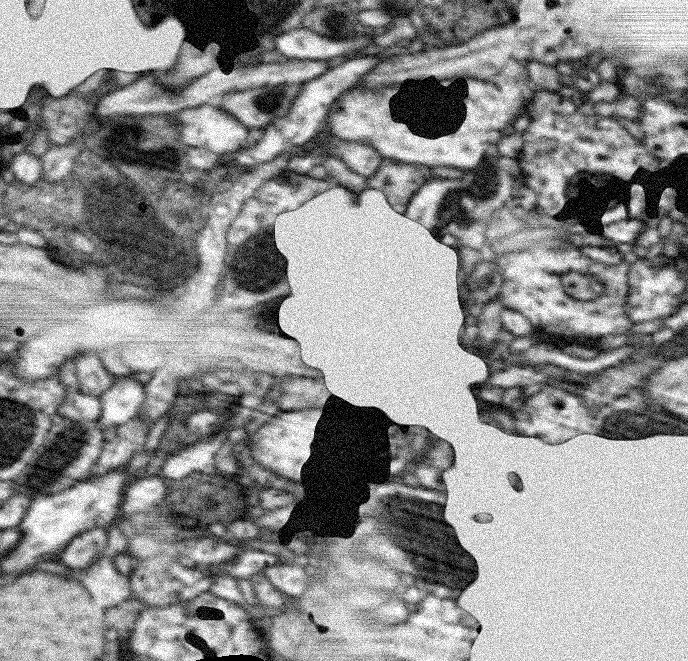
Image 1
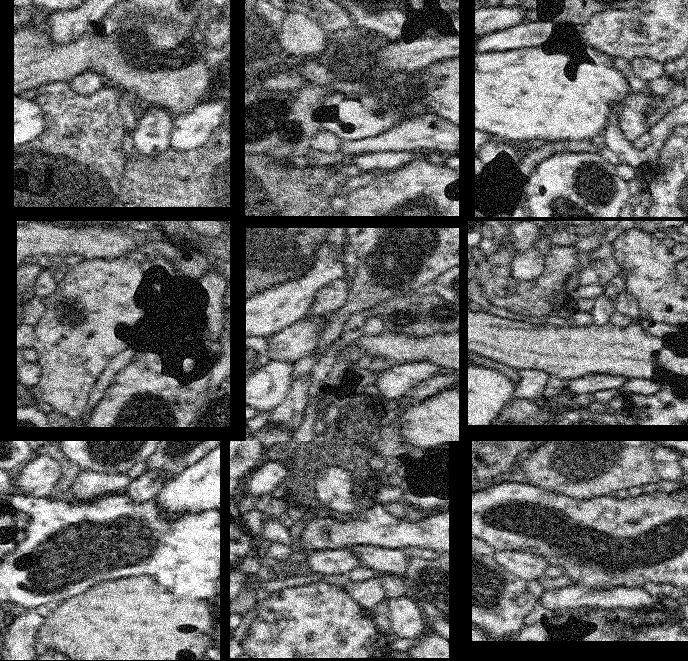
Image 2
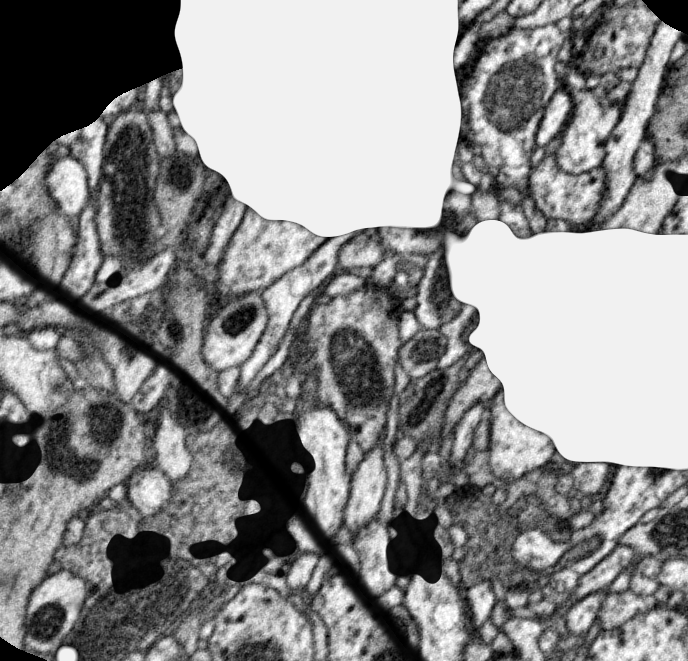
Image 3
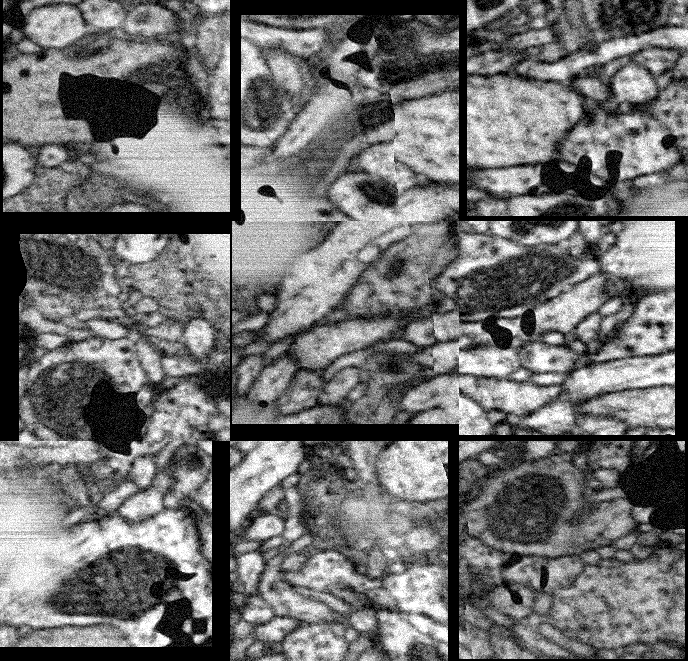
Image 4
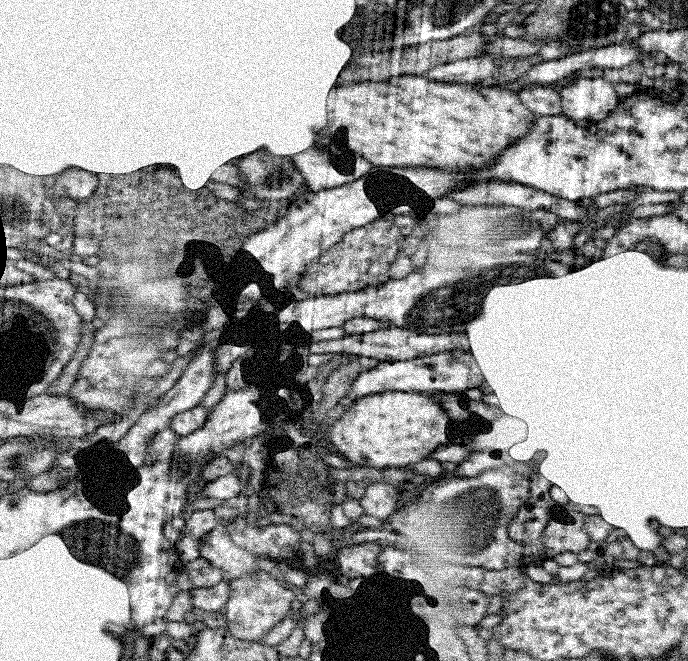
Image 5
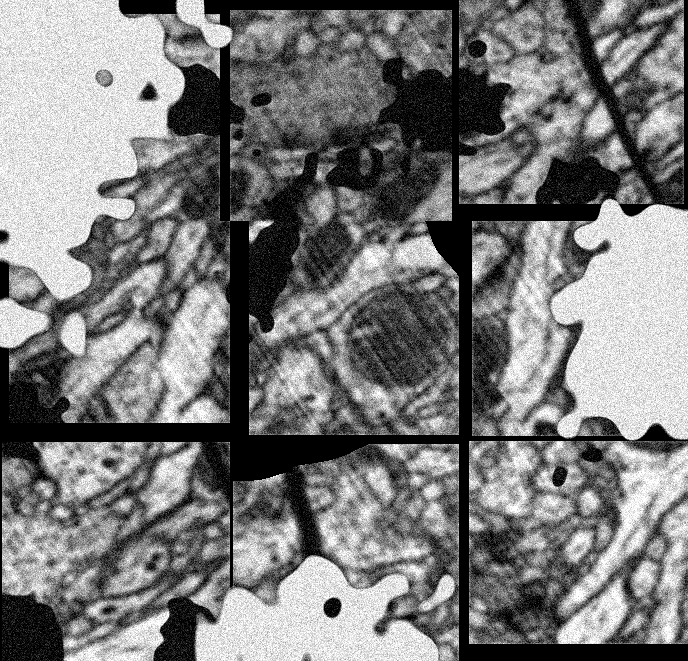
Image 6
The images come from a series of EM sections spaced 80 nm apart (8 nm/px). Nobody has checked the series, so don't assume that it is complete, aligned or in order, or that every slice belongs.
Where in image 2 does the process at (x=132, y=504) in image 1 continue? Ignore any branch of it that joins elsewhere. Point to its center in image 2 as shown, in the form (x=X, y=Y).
(x=265, y=480)

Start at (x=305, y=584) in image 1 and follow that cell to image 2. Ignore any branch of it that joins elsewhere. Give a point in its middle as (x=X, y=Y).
(x=393, y=561)

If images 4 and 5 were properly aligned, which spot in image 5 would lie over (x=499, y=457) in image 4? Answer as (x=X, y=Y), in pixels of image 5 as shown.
(x=448, y=465)

